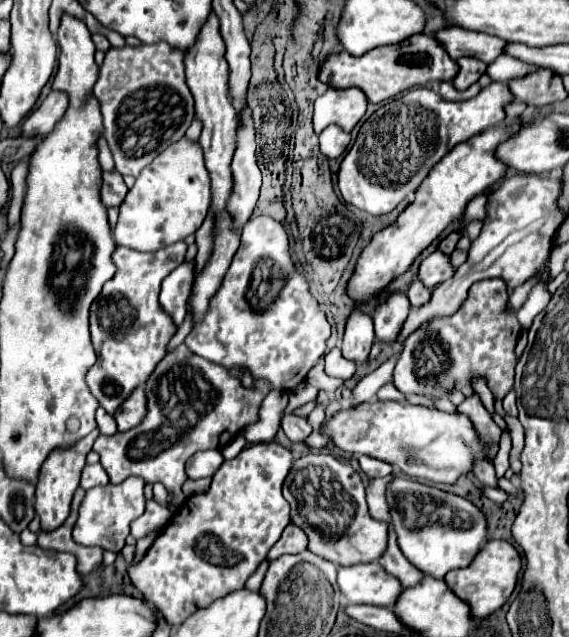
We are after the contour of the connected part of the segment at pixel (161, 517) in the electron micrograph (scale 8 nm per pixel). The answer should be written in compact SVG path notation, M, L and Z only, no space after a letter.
M150 499L150 501L146 503L144 515L140 515L140 517L136 519L136 523L130 525L132 537L134 537L134 539L142 539L142 537L146 537L148 533L158 531L164 523L168 523L170 515L172 515L172 513L168 511L168 507L162 507L162 505L158 505L154 499Z

